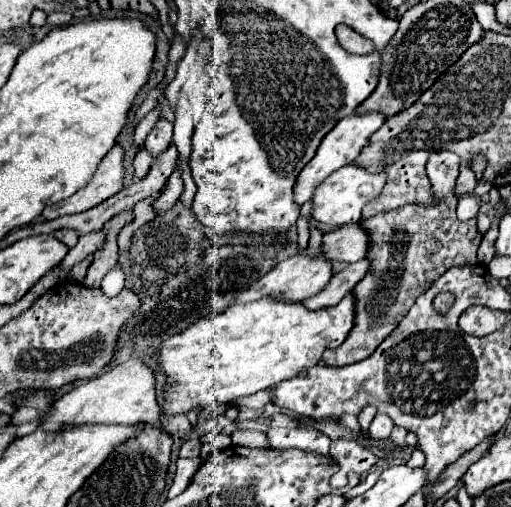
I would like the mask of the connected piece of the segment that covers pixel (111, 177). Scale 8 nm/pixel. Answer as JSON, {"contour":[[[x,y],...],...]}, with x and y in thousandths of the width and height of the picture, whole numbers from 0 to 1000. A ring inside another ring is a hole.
{"contour":[[[227,284],[204,308],[204,316],[192,323],[184,347],[176,351],[176,359],[164,371],[145,379],[125,398],[86,410],[86,418],[82,418],[86,434],[106,434],[106,430],[117,430],[129,422],[153,422],[153,418],[176,414],[188,402],[204,398],[207,391],[231,383],[239,375],[239,351],[243,351],[239,316],[243,316],[243,296],[235,284]]]}

